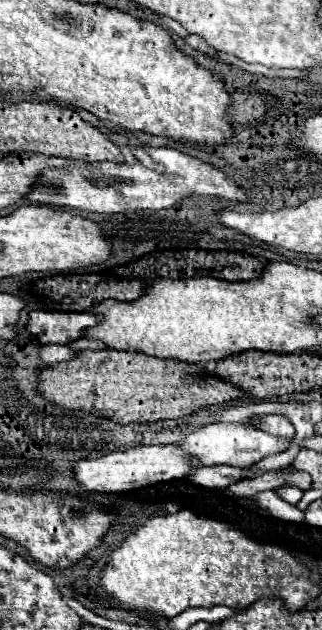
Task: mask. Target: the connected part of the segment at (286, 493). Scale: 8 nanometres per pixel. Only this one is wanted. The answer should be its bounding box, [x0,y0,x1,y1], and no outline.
[276,487,304,505]

